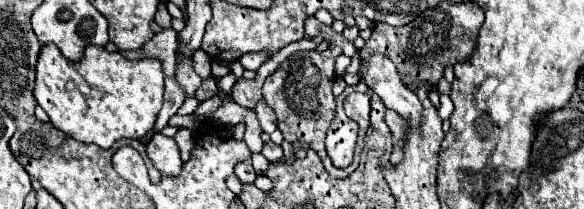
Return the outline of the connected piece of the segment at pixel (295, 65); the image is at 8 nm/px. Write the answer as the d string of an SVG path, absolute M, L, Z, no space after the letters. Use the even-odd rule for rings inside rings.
M335 45L321 53L319 51L297 51L295 55L287 57L273 75L267 77L263 85L263 97L267 105L275 111L283 137L291 143L303 141L305 147L313 149L321 157L323 165L332 177L343 179L355 171L359 165L360 154L365 146L365 133L370 126L371 105L369 105L369 95L363 95L363 93L351 93L345 99L345 113L349 113L349 117L359 125L360 133L352 163L345 169L334 167L325 151L325 131L335 117L335 97L331 93L331 87L335 79L335 57L337 55L341 55L341 49Z

